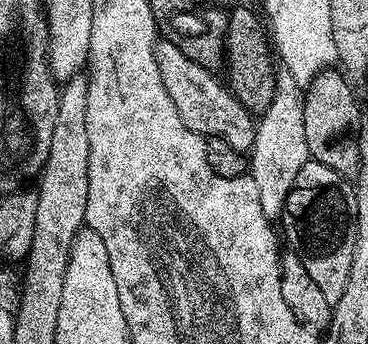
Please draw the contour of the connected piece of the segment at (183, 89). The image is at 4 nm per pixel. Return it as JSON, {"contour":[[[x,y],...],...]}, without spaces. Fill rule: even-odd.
{"contour":[[[157,42],[156,60],[158,69],[162,69],[162,83],[166,85],[166,93],[170,93],[170,101],[174,101],[174,109],[178,109],[178,117],[194,133],[221,139],[230,145],[230,149],[241,153],[251,152],[255,143],[257,120],[251,111],[247,111],[236,100],[223,82],[215,79],[209,68],[202,67],[192,59],[187,59],[175,42]]]}

